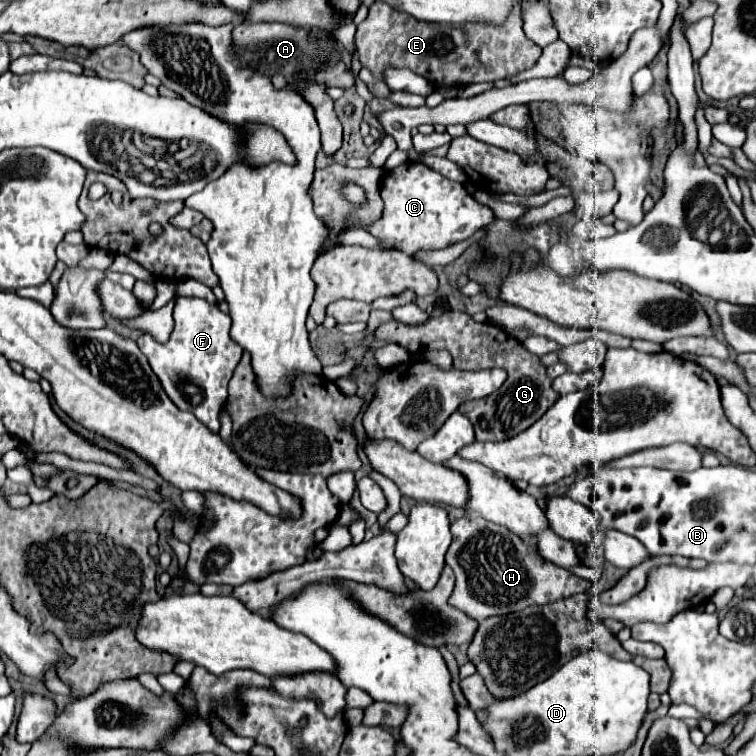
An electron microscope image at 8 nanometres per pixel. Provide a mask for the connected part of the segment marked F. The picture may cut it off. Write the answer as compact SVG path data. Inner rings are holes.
M180 297L174 307L174 331L166 343L158 343L150 333L138 337L140 351L148 357L166 395L182 411L190 411L212 433L218 433L218 413L228 397L228 381L244 349L230 339L230 317L198 297Z

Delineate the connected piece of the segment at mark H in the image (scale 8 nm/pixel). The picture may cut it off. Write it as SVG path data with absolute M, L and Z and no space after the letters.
M462 517L454 521L452 537L454 541L446 553L446 563L454 569L456 587L448 603L476 621L492 615L506 615L534 603L546 605L590 591L592 587L590 581L574 577L566 569L554 567L554 563L536 561L518 535L482 517Z

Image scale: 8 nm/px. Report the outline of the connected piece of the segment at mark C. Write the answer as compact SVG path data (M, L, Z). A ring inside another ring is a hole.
M406 161L400 167L386 171L380 179L380 195L384 209L378 221L372 221L366 227L356 217L346 217L346 225L350 229L368 231L380 241L382 247L402 251L412 259L418 251L446 249L464 241L494 219L492 209L480 205L462 183L450 181L418 161Z

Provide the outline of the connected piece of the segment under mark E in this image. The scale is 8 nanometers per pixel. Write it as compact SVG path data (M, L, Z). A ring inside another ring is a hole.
M372 3L368 17L358 25L356 47L360 51L362 65L382 79L386 65L406 67L414 73L430 79L434 85L468 85L480 81L496 81L508 75L530 69L542 49L524 35L520 5L512 9L502 25L492 23L466 23L466 25L444 25L426 23L410 17L408 13L390 9L386 3Z

